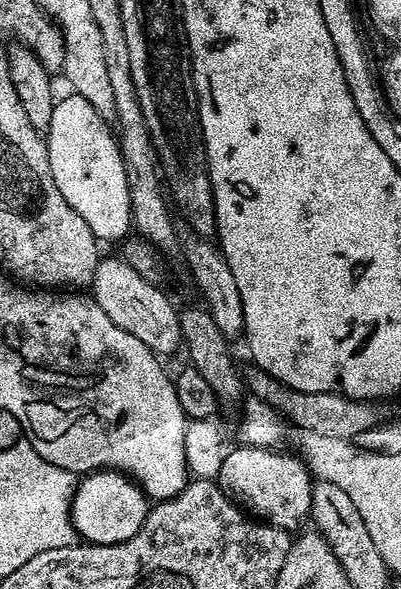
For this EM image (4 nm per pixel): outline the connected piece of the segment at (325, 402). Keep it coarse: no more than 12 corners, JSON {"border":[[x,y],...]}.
{"border":[[258,369],[245,387],[291,426],[355,441],[378,402],[299,392]]}

